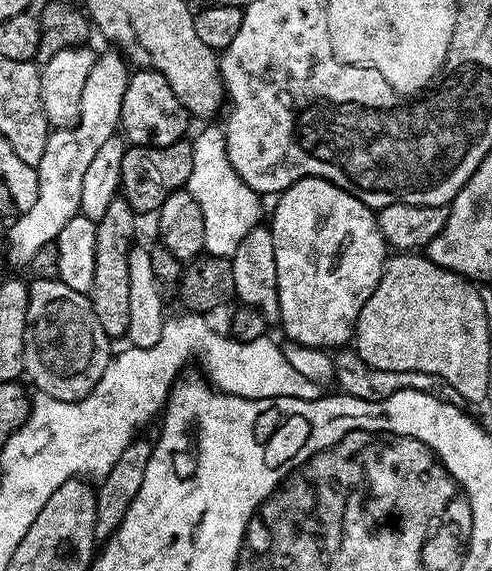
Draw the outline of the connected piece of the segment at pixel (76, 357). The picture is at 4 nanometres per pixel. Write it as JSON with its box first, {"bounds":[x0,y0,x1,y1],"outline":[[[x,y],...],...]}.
{"bounds":[24,278,112,401],"outline":[[[59,278],[37,279],[29,284],[27,303],[27,327],[24,333],[24,370],[31,378],[36,389],[56,400],[70,401],[84,399],[96,387],[105,372],[112,356],[111,340],[102,328],[102,323],[93,309],[91,298],[85,293],[74,290]]]}

